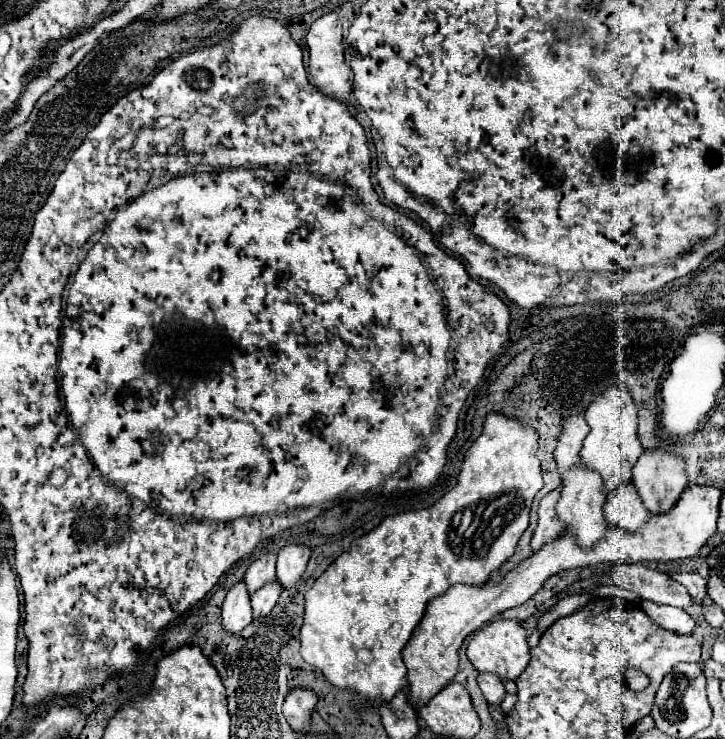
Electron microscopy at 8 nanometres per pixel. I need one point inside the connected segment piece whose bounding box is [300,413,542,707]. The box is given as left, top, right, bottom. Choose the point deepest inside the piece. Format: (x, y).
(359, 614)

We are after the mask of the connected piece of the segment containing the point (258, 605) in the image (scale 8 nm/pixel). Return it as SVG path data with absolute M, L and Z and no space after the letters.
M272 581L272 583L268 583L262 589L258 589L252 595L252 613L254 613L254 619L266 617L272 611L272 607L276 605L276 601L280 597L280 591L282 591L282 587L278 587L278 581Z

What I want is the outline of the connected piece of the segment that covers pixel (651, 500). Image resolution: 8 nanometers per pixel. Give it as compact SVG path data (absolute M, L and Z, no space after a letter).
M664 451L642 453L642 457L634 465L634 485L638 489L638 495L644 503L644 507L648 509L648 513L650 515L664 515L678 503L678 499L682 497L682 493L688 487L684 463L680 457L676 457L672 453L664 453Z

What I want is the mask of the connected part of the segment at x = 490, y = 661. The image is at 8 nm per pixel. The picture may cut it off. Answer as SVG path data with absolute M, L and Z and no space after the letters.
M500 619L500 621L486 625L484 629L480 629L474 635L474 639L470 641L470 645L466 649L466 655L476 671L496 673L502 681L516 681L530 661L528 635L518 623L514 623L510 619Z

